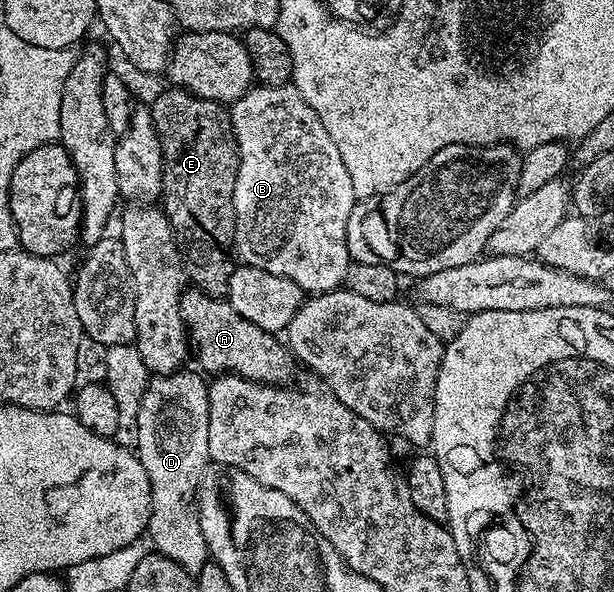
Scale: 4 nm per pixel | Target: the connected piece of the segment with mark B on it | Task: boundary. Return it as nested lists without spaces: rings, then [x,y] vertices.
[[[260,84],[250,88],[242,98],[232,103],[229,115],[233,121],[233,131],[237,137],[237,151],[239,152],[239,172],[235,180],[235,196],[233,207],[235,208],[235,254],[244,265],[263,268],[263,272],[271,272],[275,276],[283,276],[295,284],[303,292],[310,292],[312,295],[324,294],[328,291],[338,289],[344,283],[347,276],[347,268],[350,264],[350,256],[347,246],[347,222],[351,216],[353,207],[359,199],[355,188],[351,184],[351,176],[347,173],[347,164],[343,164],[343,156],[339,156],[339,148],[335,148],[335,140],[331,140],[331,132],[323,128],[323,120],[303,100],[303,96],[297,87],[290,84],[287,86],[263,86]]]

